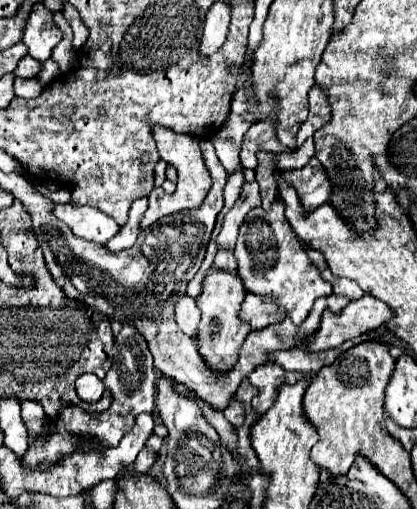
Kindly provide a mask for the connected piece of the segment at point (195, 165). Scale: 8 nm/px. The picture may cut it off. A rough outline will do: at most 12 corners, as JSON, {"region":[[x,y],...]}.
{"region":[[152,126],[162,160],[178,170],[178,188],[155,187],[140,220],[198,208],[212,178],[198,140]]}

